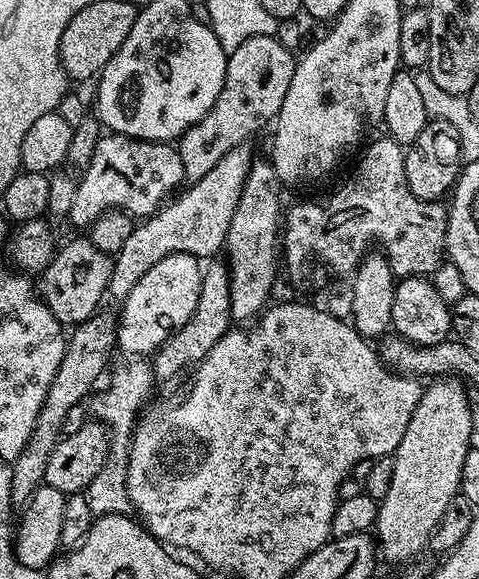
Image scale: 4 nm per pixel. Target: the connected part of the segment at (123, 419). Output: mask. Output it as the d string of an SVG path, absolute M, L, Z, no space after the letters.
M130 361L130 364L123 371L115 373L114 380L111 381L110 388L107 391L100 392L101 390L99 390L89 400L88 407L93 418L97 422L105 423L107 428L112 429L110 431L111 444L108 461L102 472L96 477L96 481L92 481L92 485L86 488L84 492L86 498L90 501L91 509L96 513L109 508L106 506L110 503L110 491L106 487L112 486L113 483L121 484L126 478L126 460L130 453L130 434L136 420L139 418L139 416L137 417L138 410L145 405L146 398L149 397L150 390L153 387L156 387L156 380L151 364L146 361Z

